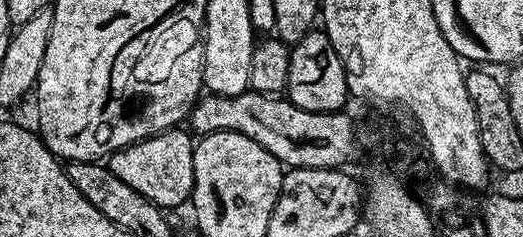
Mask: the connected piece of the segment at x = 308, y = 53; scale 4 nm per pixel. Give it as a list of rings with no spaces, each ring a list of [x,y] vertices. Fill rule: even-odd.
[[[322,29],[310,30],[300,42],[290,47],[285,94],[297,108],[305,108],[305,112],[334,114],[346,107],[343,105],[349,99],[347,73],[341,64],[341,56],[337,56],[337,48],[333,48],[329,36]]]

